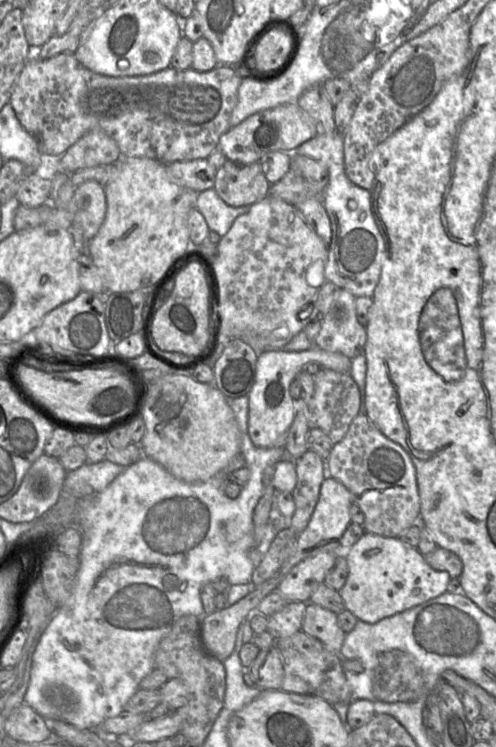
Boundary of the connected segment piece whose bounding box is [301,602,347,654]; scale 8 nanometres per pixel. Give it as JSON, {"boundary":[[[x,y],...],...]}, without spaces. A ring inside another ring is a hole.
{"boundary":[[[311,602],[307,603],[302,629],[307,635],[318,639],[328,650],[340,654],[345,633],[338,624],[337,614]]]}

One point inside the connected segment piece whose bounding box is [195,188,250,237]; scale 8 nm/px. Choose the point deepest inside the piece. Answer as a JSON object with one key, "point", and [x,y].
{"point":[219,216]}

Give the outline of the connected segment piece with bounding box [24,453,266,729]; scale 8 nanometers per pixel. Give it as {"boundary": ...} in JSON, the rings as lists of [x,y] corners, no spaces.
{"boundary":[[[240,453],[236,455],[221,472],[219,472],[216,476],[212,477],[208,481],[198,482],[198,483],[188,483],[188,482],[175,478],[173,475],[171,475],[167,470],[165,470],[157,462],[147,457],[141,457],[134,464],[124,468],[122,473],[119,474],[116,477],[116,479],[104,491],[98,492],[97,495],[91,495],[90,497],[77,498],[79,500],[77,503],[78,528],[81,531],[81,535],[82,535],[82,545],[80,549],[80,568],[77,574],[76,585],[75,585],[73,594],[69,598],[69,600],[63,606],[58,607],[56,609],[55,613],[50,618],[45,631],[42,633],[39,639],[39,642],[33,654],[32,667],[31,667],[31,672],[30,672],[30,681],[29,681],[29,685],[28,685],[27,691],[24,696],[24,703],[32,707],[43,718],[50,718],[53,720],[62,721],[62,722],[65,722],[67,724],[74,726],[77,729],[96,729],[104,720],[115,717],[124,710],[125,704],[139,689],[139,684],[141,680],[155,668],[155,653],[159,646],[159,643],[171,631],[175,622],[179,618],[185,615],[194,615],[194,616],[197,616],[198,618],[202,618],[205,615],[203,605],[201,602],[201,598],[200,598],[200,590],[203,585],[207,583],[211,583],[214,579],[218,577],[226,578],[230,585],[240,585],[240,584],[251,583],[252,573],[253,573],[253,570],[255,569],[251,559],[249,558],[249,550],[255,546],[255,539],[253,537],[253,512],[263,494],[263,474],[266,468],[257,468],[256,465],[253,465],[253,468],[252,468],[253,478],[251,482],[249,479],[246,485],[241,487],[241,491],[238,497],[234,499],[228,498],[225,494],[220,493],[218,490],[218,476],[229,476],[233,471],[239,468],[242,468],[244,466],[245,466],[245,460],[244,460],[242,453]]]}

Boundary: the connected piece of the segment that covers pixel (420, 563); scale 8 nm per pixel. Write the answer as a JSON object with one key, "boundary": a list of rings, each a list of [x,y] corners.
{"boundary":[[[365,532],[348,552],[340,553],[346,553],[349,572],[338,592],[346,610],[368,624],[375,624],[444,594],[451,579],[447,571],[431,568],[417,548],[398,537]]]}

